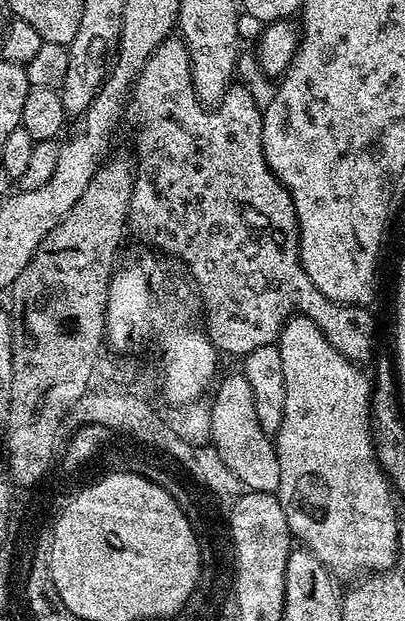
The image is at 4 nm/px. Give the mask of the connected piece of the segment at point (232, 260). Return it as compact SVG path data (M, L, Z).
M168 38L161 42L161 46L157 46L157 50L149 58L149 62L145 62L141 74L135 80L135 86L131 90L125 112L129 120L131 116L132 122L136 124L133 160L137 165L137 171L131 195L130 231L135 231L152 249L158 250L168 257L176 256L191 271L190 279L201 297L202 311L203 308L207 311L205 331L215 348L226 355L228 352L229 355L236 356L236 358L245 357L253 350L257 350L257 346L276 343L284 324L292 316L301 315L309 317L319 327L321 334L325 334L325 338L329 338L329 342L334 348L341 354L345 354L345 358L356 362L364 362L363 360L367 359L370 361L373 356L371 351L375 348L375 320L367 313L368 309L357 304L338 304L327 298L313 284L313 278L309 278L309 274L305 272L303 264L299 261L299 219L295 213L295 203L291 197L291 191L271 173L271 168L267 164L263 153L263 108L255 100L255 95L251 93L250 87L232 86L214 107L204 104L193 86L191 55L186 43L179 38Z

